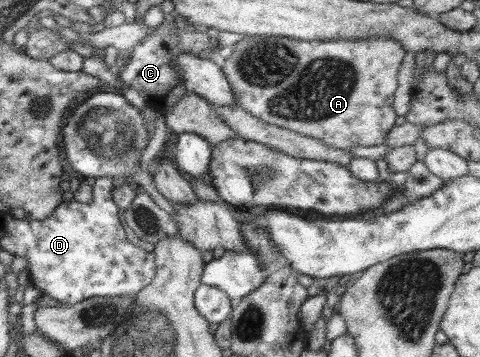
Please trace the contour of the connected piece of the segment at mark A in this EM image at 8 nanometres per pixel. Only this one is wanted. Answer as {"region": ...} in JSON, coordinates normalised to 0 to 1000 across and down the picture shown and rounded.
{"region":[[[508,98],[508,106],[483,129],[483,151],[475,154],[475,165],[467,171],[463,199],[471,210],[471,221],[483,258],[492,269],[492,294],[510,305],[529,328],[552,339],[554,345],[575,350],[633,378],[642,387],[652,387],[671,395],[681,412],[698,417],[729,417],[731,412],[756,409],[775,412],[790,409],[802,401],[808,370],[821,356],[825,339],[825,314],[817,303],[821,289],[821,261],[829,244],[829,204],[842,171],[844,137],[821,109],[808,104],[763,104],[763,109],[692,109],[667,115],[625,115],[625,109],[600,109],[600,104],[567,104],[567,98]]]}

